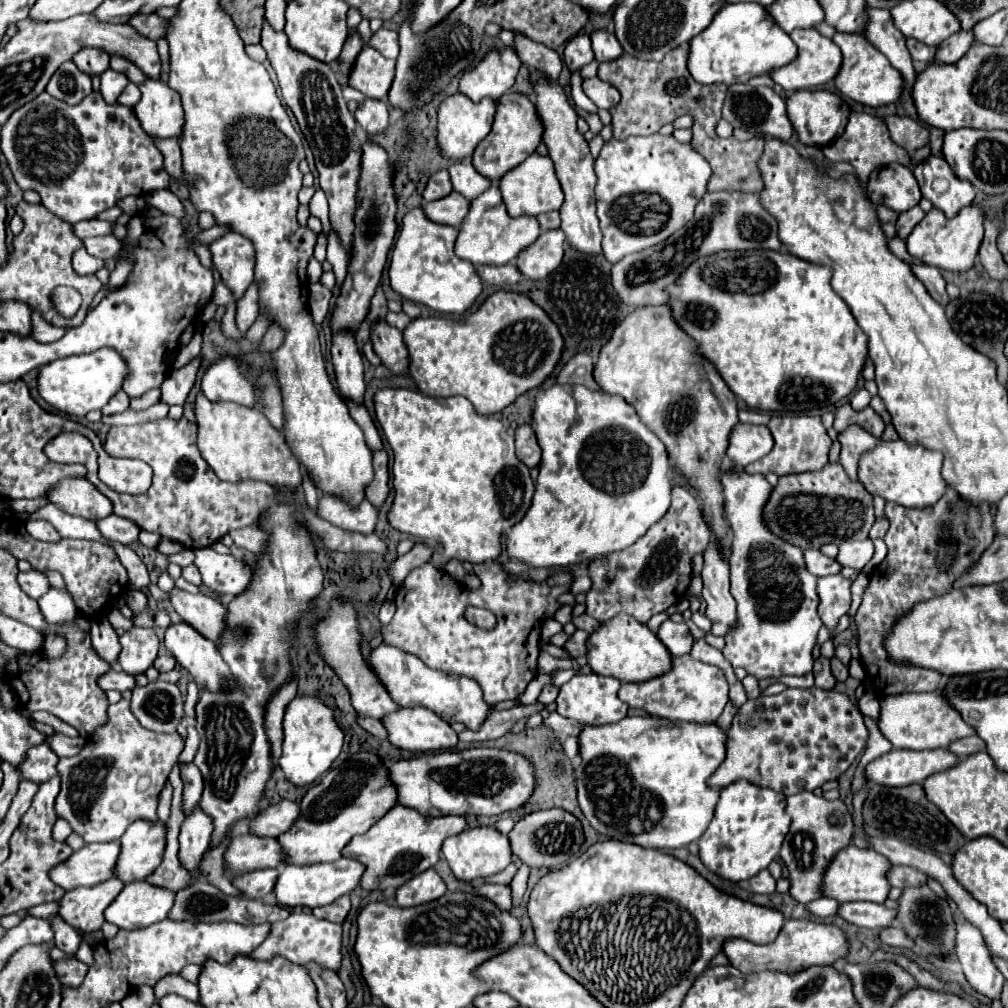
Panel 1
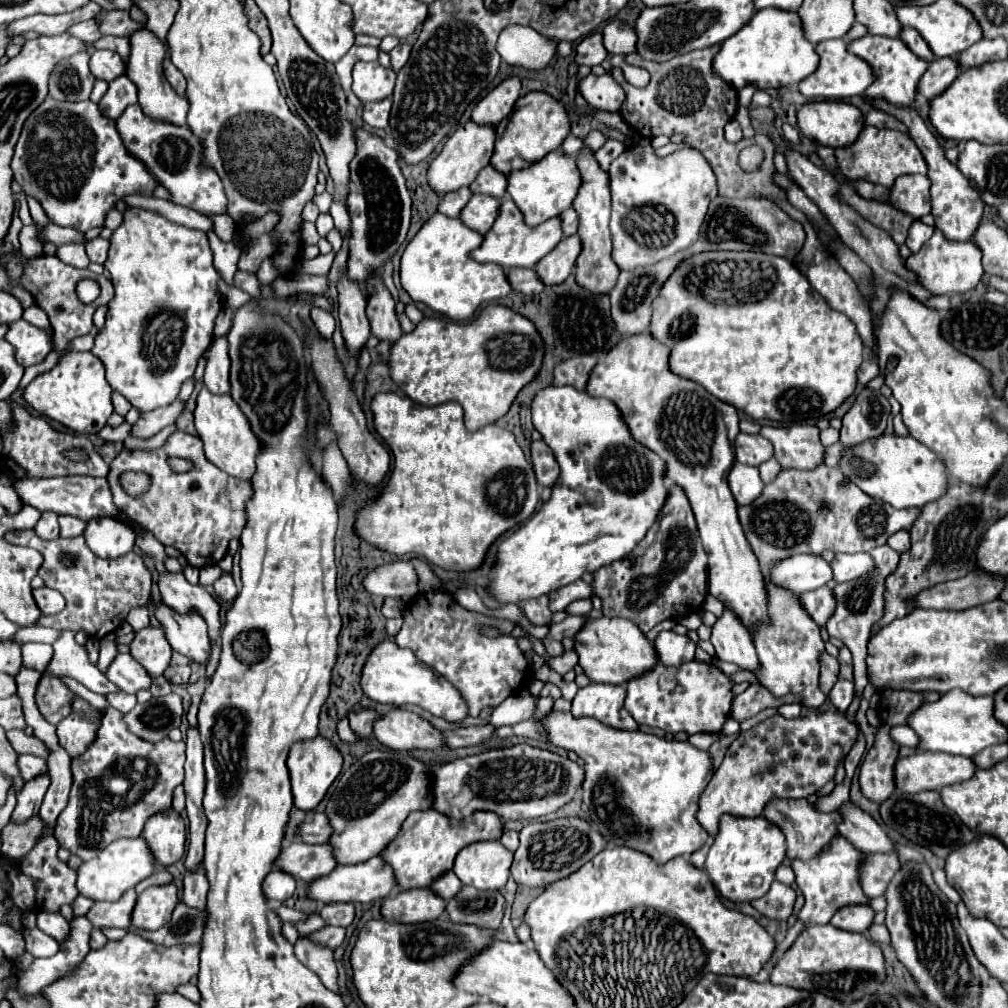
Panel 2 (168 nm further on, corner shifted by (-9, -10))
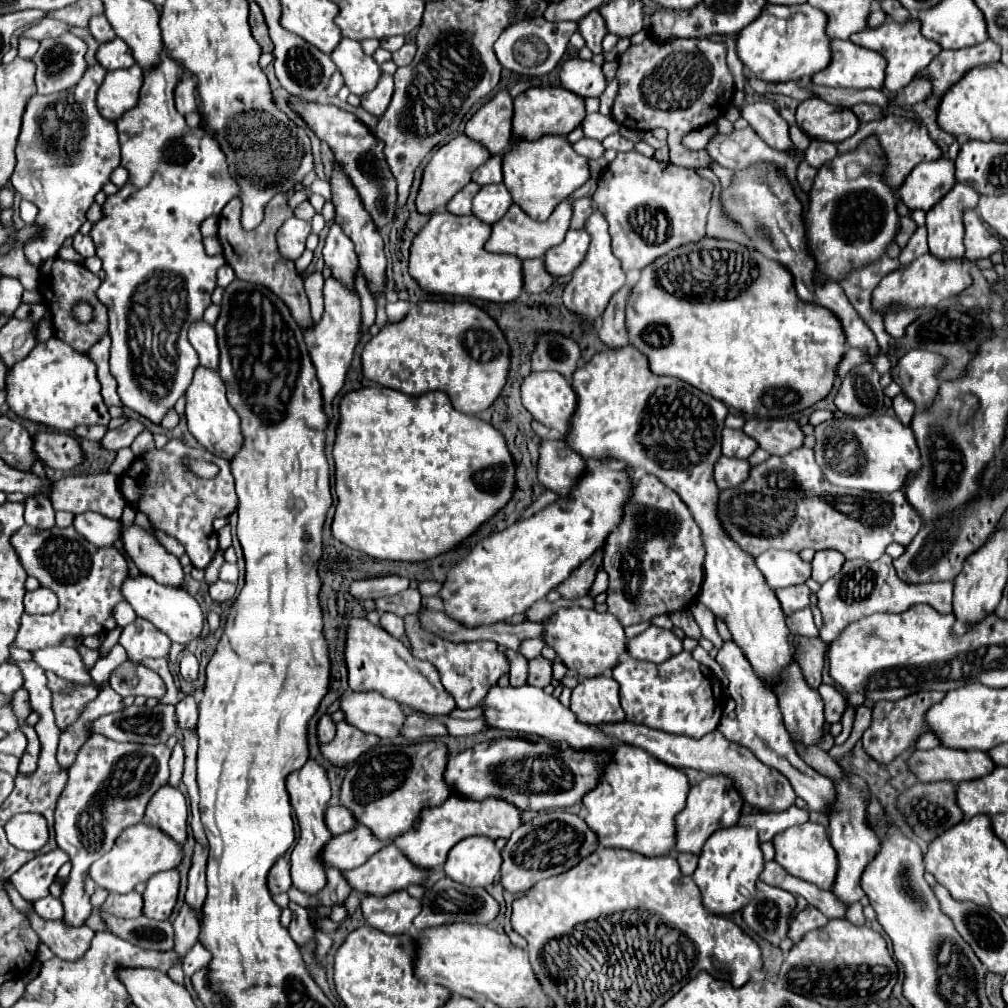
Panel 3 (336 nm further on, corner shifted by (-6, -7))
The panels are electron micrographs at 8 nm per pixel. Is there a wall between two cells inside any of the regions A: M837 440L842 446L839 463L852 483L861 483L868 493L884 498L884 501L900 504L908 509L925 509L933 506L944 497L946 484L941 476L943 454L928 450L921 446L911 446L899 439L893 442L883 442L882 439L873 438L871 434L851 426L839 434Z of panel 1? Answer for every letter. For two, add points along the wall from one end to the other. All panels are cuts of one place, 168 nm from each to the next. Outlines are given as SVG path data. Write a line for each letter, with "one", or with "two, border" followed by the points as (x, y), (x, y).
A: two, border (879, 439), (859, 460), (858, 478), (860, 482)

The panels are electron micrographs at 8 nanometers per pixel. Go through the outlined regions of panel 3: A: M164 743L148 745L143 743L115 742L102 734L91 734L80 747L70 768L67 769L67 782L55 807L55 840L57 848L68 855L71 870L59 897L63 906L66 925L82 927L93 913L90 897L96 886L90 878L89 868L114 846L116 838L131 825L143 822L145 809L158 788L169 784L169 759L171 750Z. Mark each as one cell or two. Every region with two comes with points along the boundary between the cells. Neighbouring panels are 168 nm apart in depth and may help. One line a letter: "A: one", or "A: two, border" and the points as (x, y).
A: one

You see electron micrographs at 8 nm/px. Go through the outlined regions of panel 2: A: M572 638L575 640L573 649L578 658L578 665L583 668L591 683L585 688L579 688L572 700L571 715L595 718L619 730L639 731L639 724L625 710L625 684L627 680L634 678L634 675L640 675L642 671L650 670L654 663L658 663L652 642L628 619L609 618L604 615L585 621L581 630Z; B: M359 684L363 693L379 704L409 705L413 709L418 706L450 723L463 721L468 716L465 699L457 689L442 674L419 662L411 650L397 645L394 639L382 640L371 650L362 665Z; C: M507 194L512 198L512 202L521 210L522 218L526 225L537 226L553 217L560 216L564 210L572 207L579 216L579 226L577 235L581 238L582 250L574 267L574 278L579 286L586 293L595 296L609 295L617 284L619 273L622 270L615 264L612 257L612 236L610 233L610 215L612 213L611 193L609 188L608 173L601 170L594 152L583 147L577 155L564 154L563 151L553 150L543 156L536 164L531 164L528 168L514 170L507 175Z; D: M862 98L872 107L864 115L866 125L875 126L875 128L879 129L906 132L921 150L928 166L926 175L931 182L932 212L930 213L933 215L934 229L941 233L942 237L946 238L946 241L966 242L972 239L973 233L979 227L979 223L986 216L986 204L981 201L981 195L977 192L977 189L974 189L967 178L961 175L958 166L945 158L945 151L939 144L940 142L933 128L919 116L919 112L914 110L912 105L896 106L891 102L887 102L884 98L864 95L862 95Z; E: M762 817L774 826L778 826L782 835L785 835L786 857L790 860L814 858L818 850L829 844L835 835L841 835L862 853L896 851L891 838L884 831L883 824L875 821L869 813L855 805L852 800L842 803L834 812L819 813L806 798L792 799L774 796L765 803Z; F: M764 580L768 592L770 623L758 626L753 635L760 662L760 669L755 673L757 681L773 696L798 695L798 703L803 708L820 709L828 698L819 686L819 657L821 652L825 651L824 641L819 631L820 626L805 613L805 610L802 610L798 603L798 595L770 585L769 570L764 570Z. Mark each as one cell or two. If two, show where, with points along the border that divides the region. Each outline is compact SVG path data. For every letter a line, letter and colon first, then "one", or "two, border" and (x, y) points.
A: two, border (591, 683), (608, 683), (624, 684)
B: one
C: two, border (577, 155), (575, 158), (581, 183), (573, 198), (572, 206)
D: two, border (872, 109), (876, 108), (890, 113), (905, 127), (906, 132)
E: two, border (836, 810), (841, 819), (836, 825), (838, 834)
F: one

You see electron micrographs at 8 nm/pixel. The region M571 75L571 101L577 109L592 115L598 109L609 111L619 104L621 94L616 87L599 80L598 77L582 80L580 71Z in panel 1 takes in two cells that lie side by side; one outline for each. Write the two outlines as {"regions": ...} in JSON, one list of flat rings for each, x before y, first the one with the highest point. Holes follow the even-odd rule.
{"regions":[[[580,71,571,74,571,101,577,109,583,110,587,115,596,114,598,109,594,102,584,94]],[[598,77,582,81,584,94,594,102,599,109,611,110,619,104,621,94,616,87,599,80]]]}

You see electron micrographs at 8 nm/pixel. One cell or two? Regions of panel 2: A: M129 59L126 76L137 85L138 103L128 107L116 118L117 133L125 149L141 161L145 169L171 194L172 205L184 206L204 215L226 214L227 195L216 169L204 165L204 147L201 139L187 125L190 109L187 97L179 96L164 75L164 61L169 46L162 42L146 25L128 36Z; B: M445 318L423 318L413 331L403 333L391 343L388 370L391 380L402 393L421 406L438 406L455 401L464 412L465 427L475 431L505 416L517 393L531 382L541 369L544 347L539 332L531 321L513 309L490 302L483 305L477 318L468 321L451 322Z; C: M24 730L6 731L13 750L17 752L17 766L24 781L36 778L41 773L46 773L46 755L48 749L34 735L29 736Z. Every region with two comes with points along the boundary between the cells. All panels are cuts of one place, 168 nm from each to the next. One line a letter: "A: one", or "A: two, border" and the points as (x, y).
A: two, border (137, 103), (149, 116), (161, 118), (176, 125), (186, 125)
B: one
C: two, border (17, 755), (20, 753), (30, 753), (45, 759)

